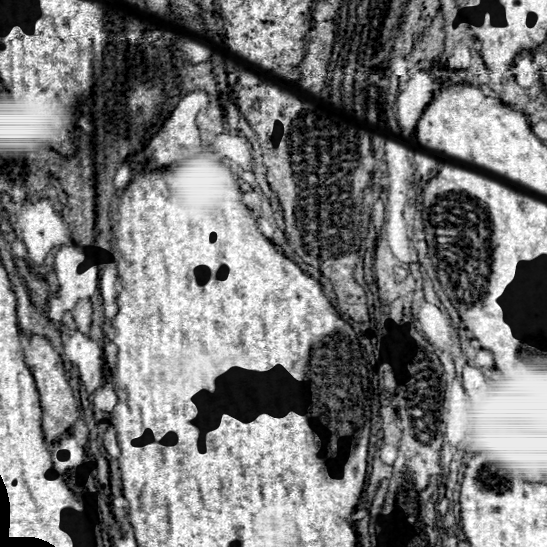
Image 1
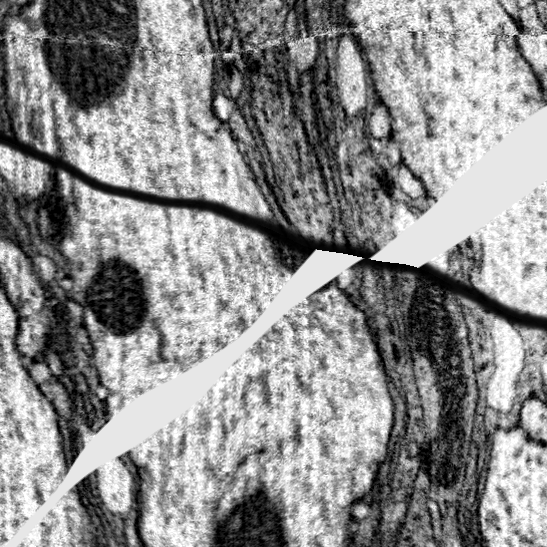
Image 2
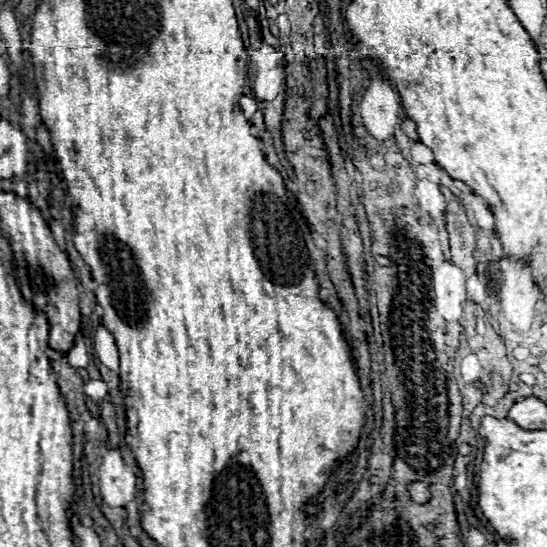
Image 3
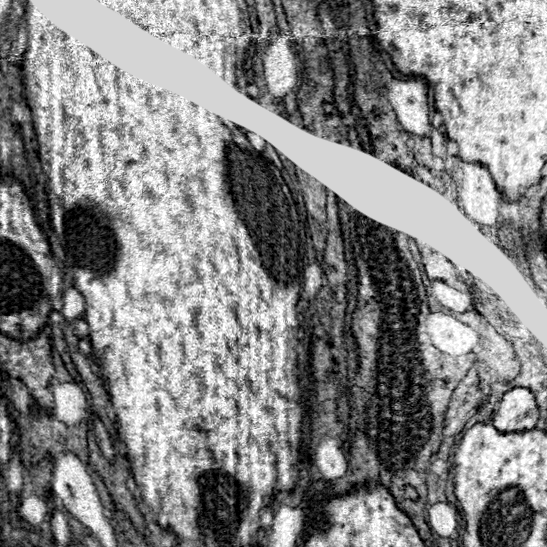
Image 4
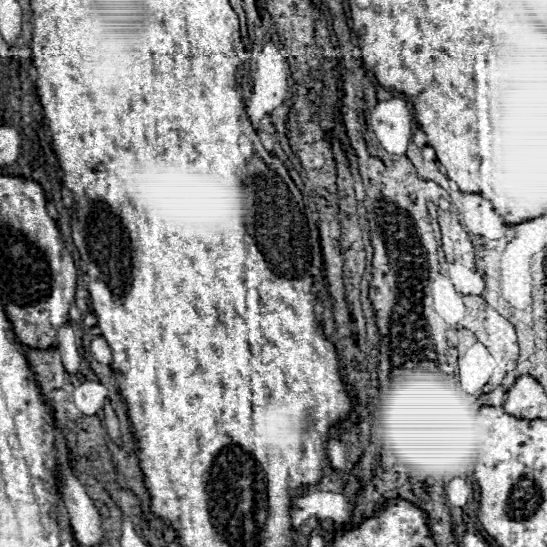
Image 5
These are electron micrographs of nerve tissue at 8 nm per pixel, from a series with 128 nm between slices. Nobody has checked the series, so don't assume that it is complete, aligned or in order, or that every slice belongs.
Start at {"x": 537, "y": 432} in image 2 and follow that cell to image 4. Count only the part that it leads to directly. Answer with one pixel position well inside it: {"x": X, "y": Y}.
{"x": 516, "y": 411}

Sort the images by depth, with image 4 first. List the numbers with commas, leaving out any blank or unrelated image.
4, 5, 3, 2, 1

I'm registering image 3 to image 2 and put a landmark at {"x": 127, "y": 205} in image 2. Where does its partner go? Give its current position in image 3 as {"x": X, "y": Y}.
{"x": 134, "y": 220}

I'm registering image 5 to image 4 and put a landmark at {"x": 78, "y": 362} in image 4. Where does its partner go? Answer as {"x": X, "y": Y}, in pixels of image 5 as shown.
{"x": 96, "y": 358}

